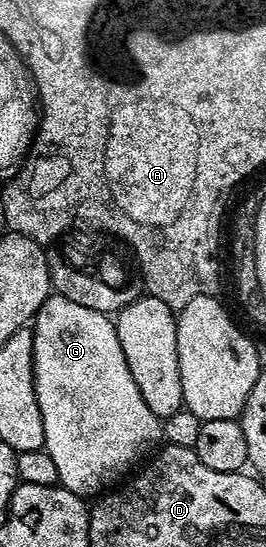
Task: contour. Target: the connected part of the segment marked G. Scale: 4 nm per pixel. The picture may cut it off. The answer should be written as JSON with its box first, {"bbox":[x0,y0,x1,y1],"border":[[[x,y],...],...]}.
{"bbox":[33,293,161,497],"border":[[[54,293],[50,295],[45,301],[45,305],[41,305],[41,309],[35,314],[33,320],[33,373],[35,374],[37,405],[41,409],[41,417],[45,425],[43,446],[49,453],[49,457],[53,457],[53,462],[57,464],[59,483],[75,495],[95,497],[106,492],[108,488],[118,484],[128,474],[126,471],[130,469],[131,463],[137,462],[155,442],[160,442],[161,420],[155,416],[153,409],[149,409],[149,405],[145,405],[145,397],[141,397],[141,389],[137,389],[137,381],[133,381],[133,373],[129,373],[125,353],[121,353],[121,341],[117,341],[117,329],[112,316],[102,315],[100,311],[93,309],[85,309],[85,305],[76,305],[74,301],[69,301],[64,295]]]}

